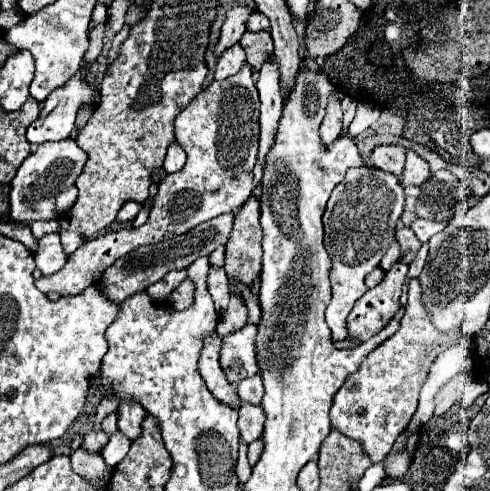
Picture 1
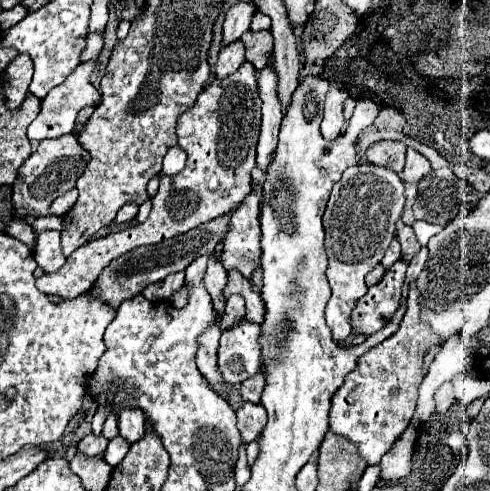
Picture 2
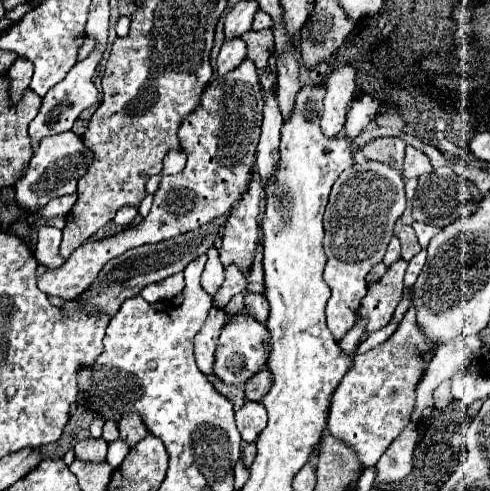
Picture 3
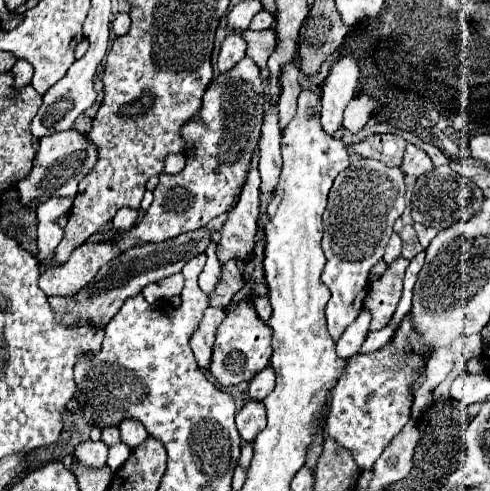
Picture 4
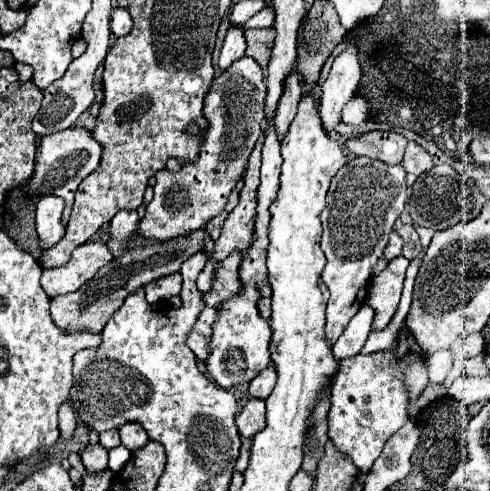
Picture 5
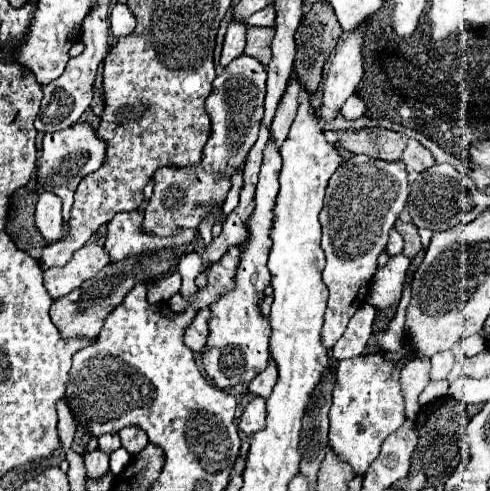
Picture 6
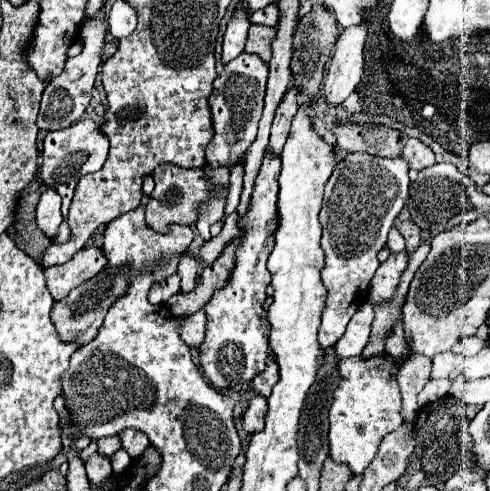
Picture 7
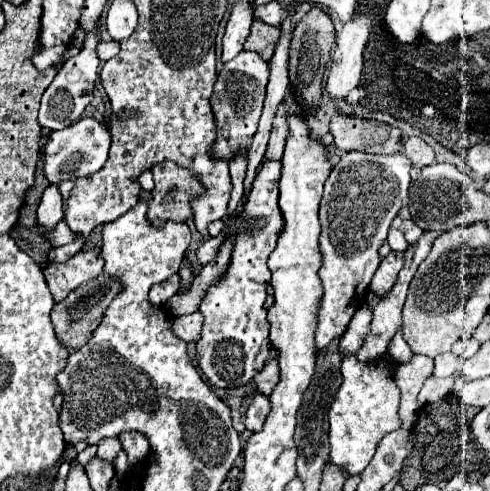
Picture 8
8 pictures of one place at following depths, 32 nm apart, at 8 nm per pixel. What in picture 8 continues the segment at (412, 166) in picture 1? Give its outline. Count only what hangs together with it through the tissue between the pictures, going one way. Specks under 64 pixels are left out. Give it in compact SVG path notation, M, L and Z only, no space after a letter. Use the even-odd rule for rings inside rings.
M408 138L408 142L404 144L404 154L412 160L414 166L420 168L434 162L434 148L426 144L422 138Z

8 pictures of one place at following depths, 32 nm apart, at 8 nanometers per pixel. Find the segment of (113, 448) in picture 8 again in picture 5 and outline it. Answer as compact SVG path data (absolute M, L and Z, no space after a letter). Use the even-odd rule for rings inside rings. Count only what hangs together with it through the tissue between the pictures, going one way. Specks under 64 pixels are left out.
M110 430L110 432L104 432L100 434L100 446L104 446L106 450L112 450L120 444L120 436L116 430Z

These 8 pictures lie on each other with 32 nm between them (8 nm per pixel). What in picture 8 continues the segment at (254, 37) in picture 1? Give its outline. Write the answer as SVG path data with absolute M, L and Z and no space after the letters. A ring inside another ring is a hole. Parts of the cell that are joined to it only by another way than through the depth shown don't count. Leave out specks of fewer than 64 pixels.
M254 20L250 36L244 42L244 50L258 52L264 60L270 60L276 48L276 40L280 40L280 28L272 28L262 20Z

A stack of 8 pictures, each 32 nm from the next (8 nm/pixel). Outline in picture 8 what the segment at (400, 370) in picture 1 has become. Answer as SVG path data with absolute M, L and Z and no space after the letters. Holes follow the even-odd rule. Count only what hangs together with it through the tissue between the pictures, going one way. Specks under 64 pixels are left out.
M348 356L344 358L340 372L344 376L344 382L328 410L329 459L350 474L362 474L362 470L370 464L376 446L384 438L384 434L400 428L400 390L394 384L392 372L386 368L384 360L360 364L356 356Z

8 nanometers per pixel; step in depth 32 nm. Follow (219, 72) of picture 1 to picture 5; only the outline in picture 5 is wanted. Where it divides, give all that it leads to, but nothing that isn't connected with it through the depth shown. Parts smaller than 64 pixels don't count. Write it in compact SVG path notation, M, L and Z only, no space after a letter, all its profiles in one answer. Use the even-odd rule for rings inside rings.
M228 28L222 52L220 52L220 68L226 70L234 60L242 58L246 50L246 40L244 40L244 28Z

